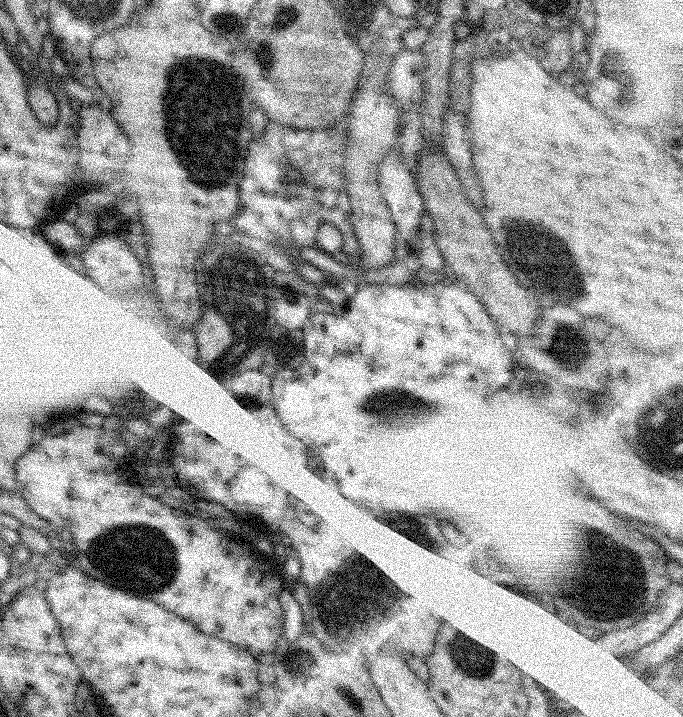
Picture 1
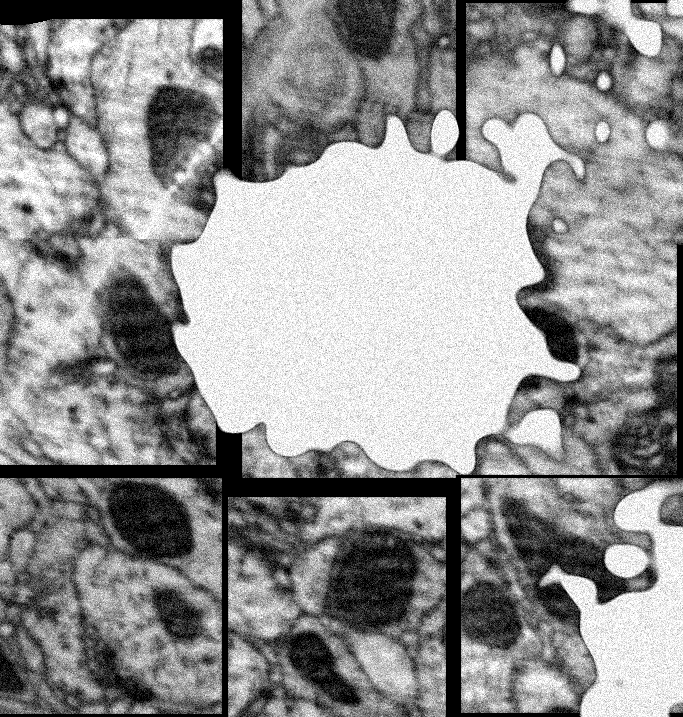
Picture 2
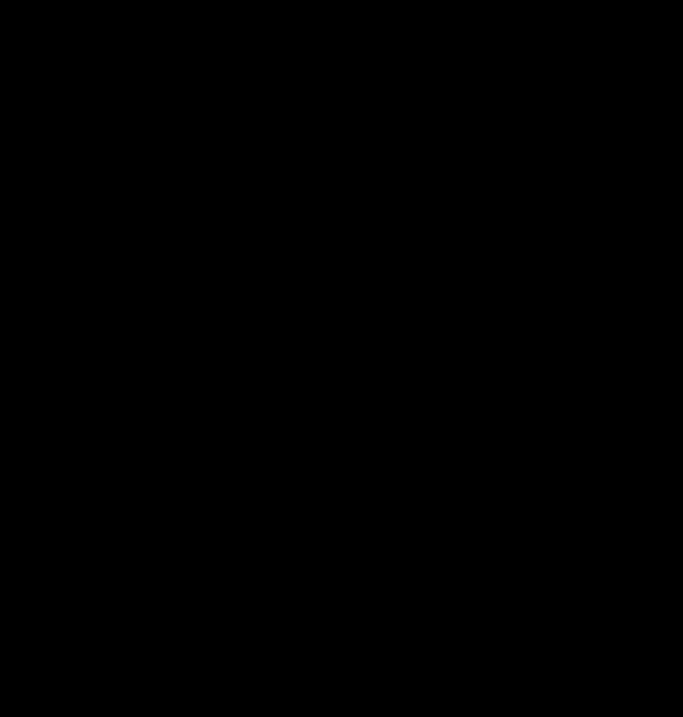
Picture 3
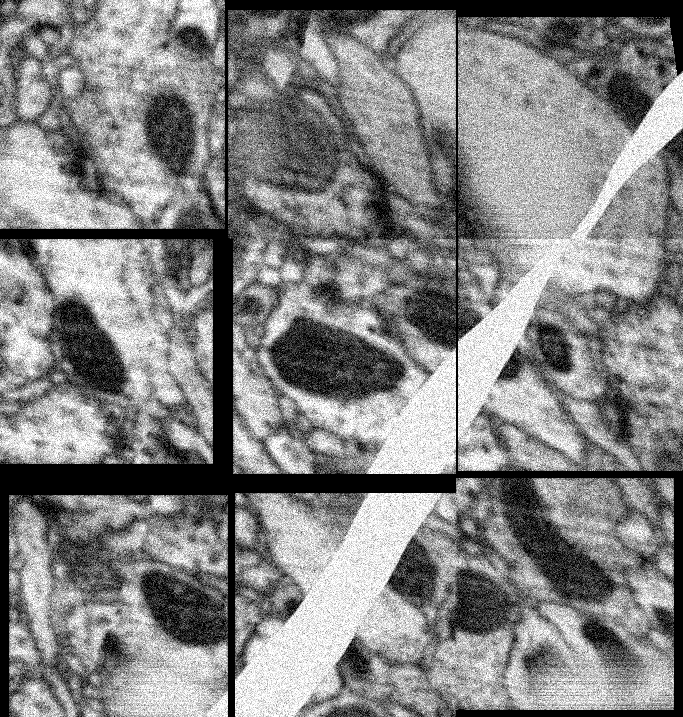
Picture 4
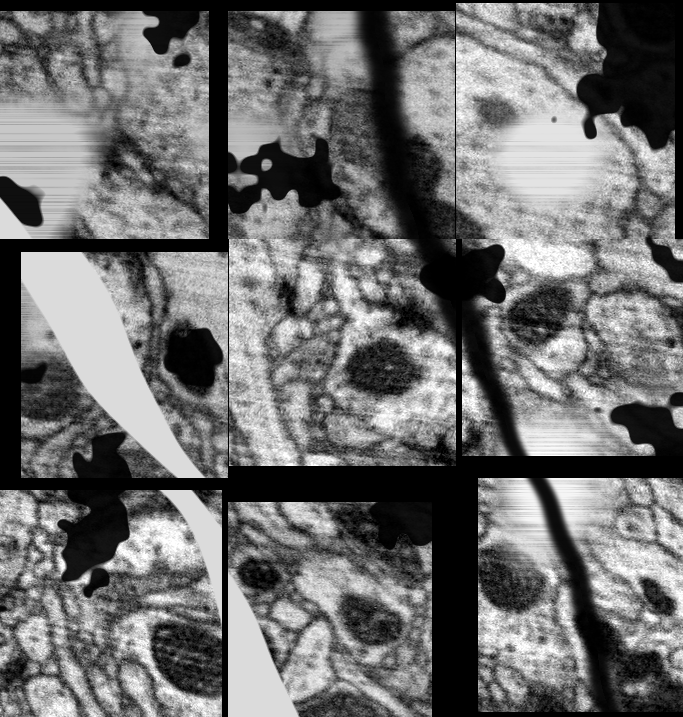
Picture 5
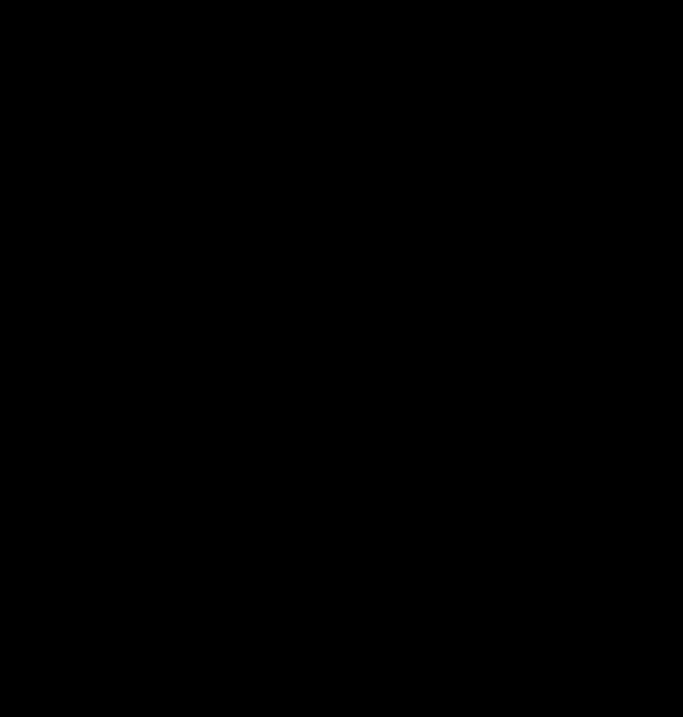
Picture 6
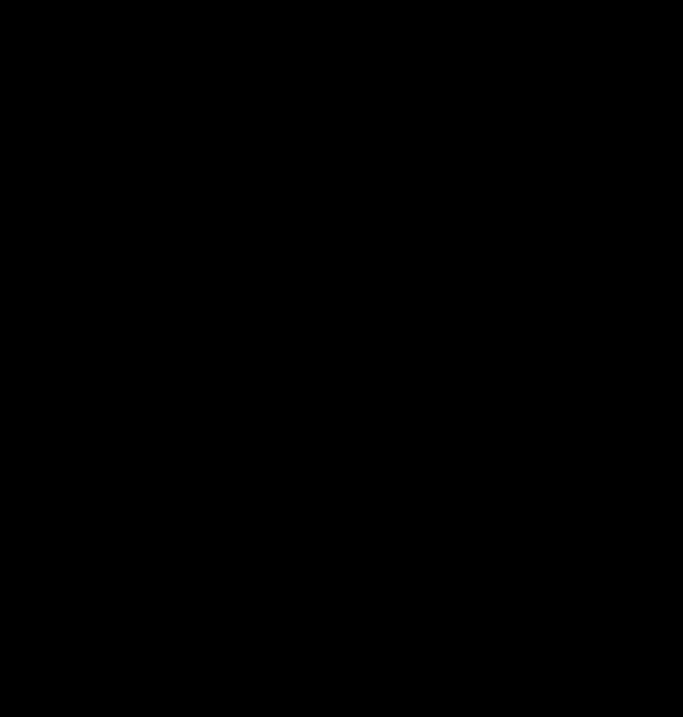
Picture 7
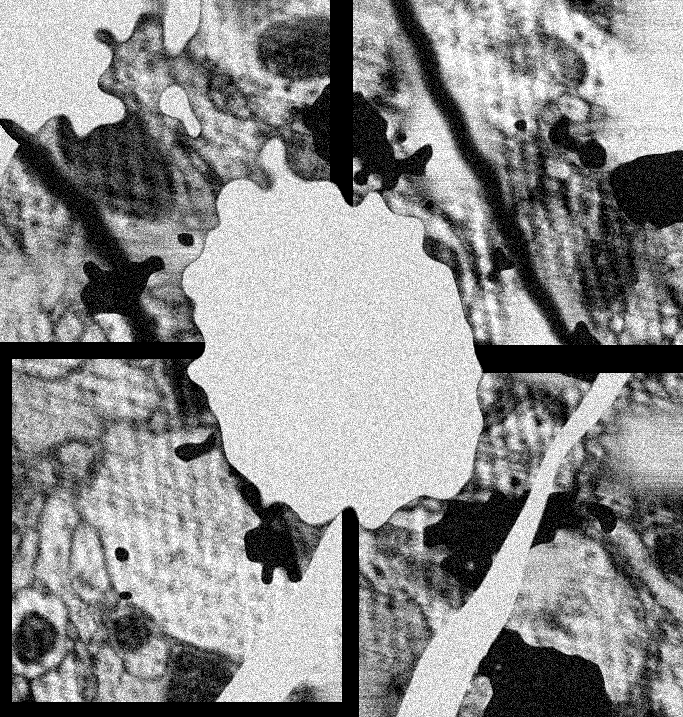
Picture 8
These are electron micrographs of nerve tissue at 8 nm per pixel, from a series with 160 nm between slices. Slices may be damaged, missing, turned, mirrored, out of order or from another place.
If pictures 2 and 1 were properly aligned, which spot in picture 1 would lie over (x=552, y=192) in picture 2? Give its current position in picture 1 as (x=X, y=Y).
(x=543, y=187)

